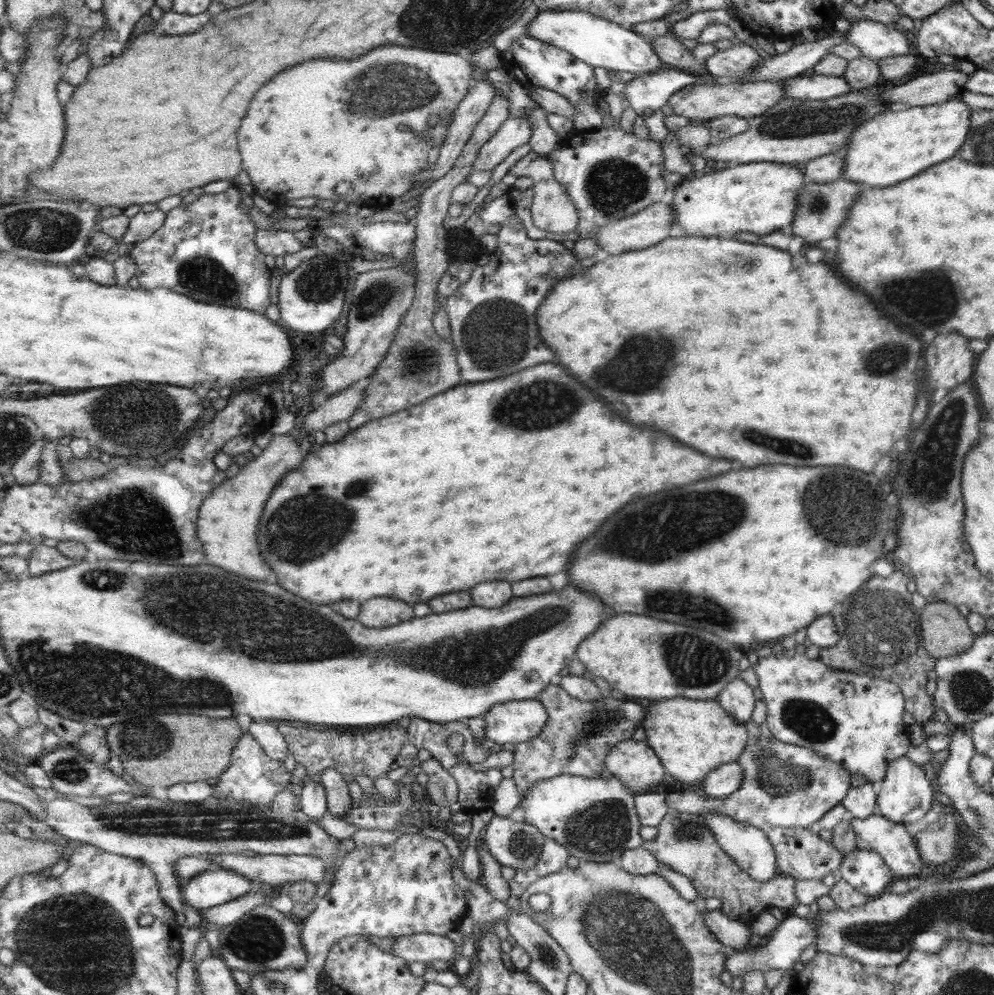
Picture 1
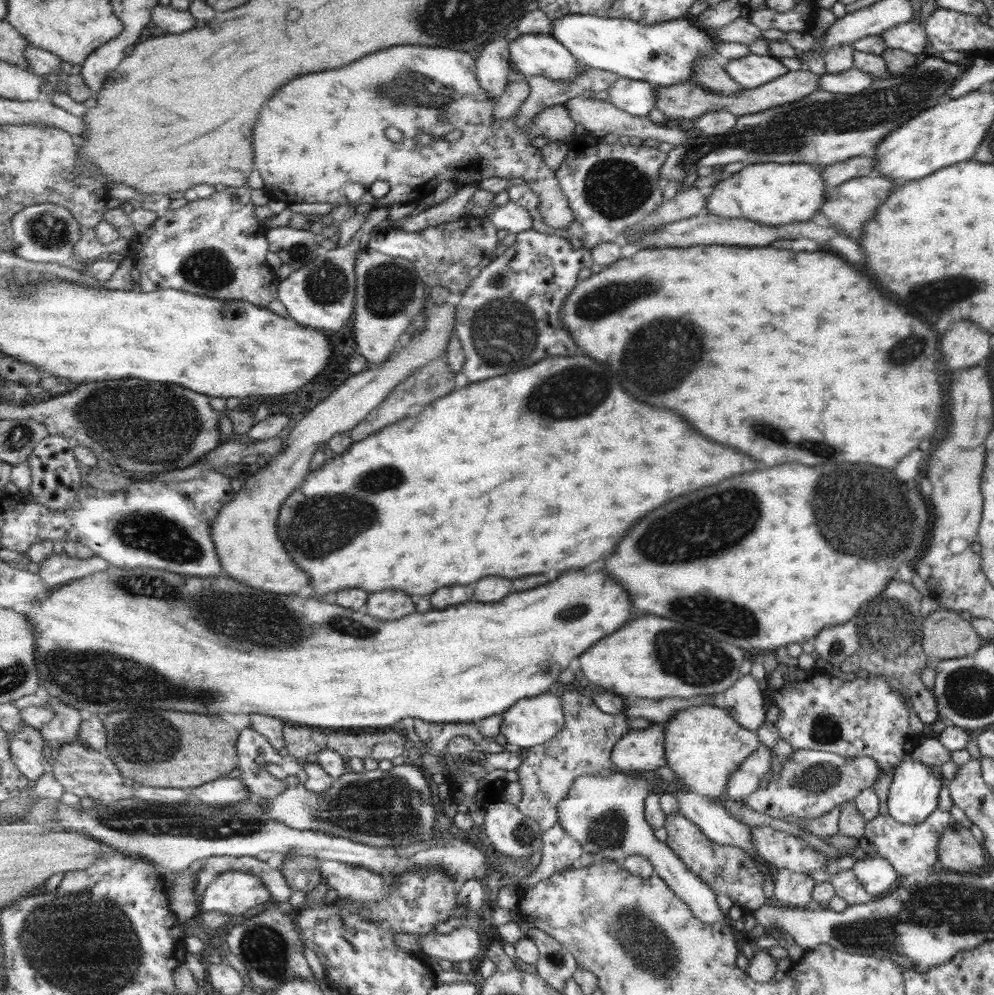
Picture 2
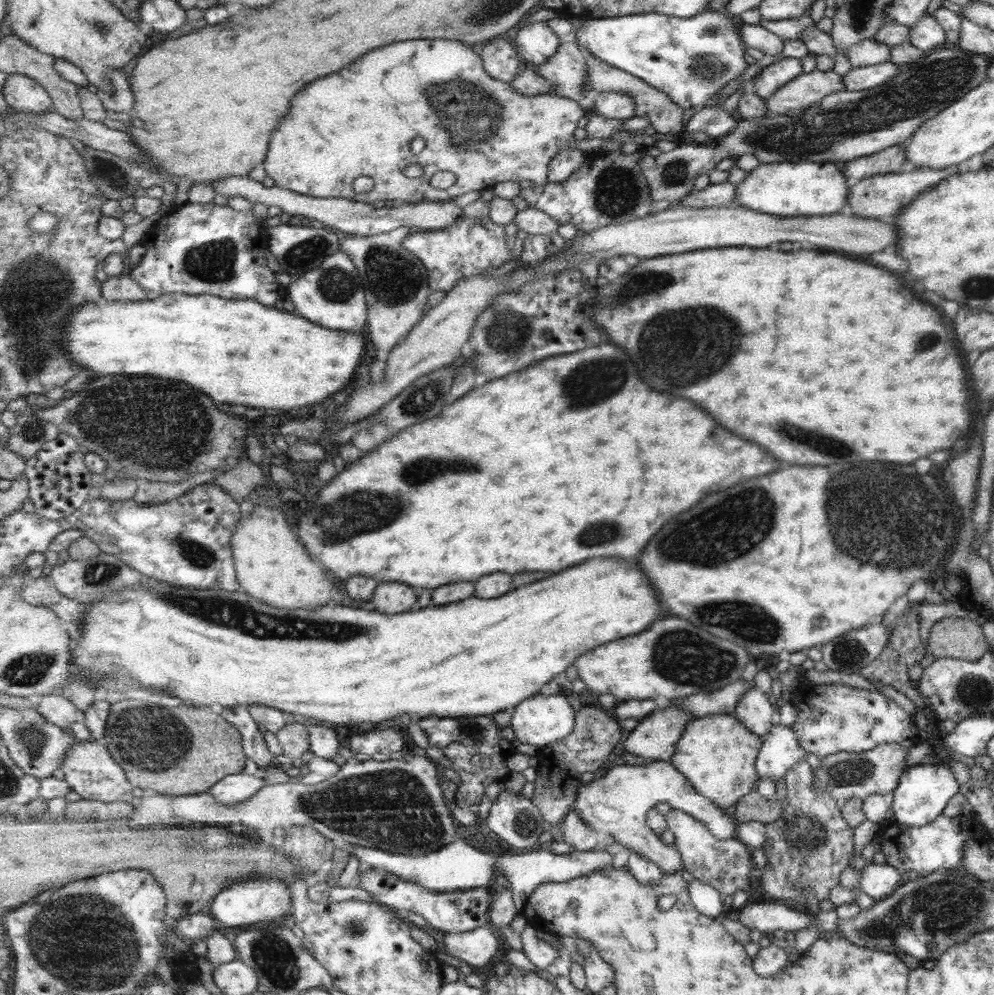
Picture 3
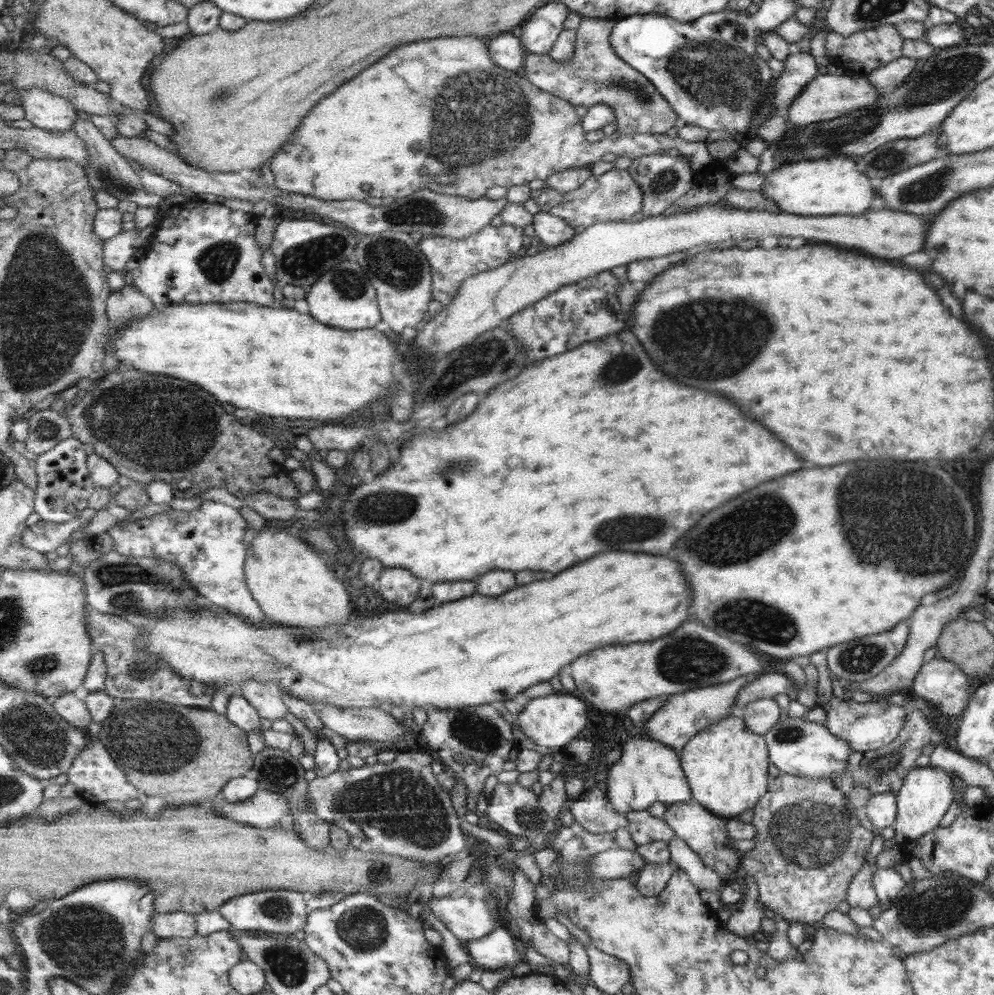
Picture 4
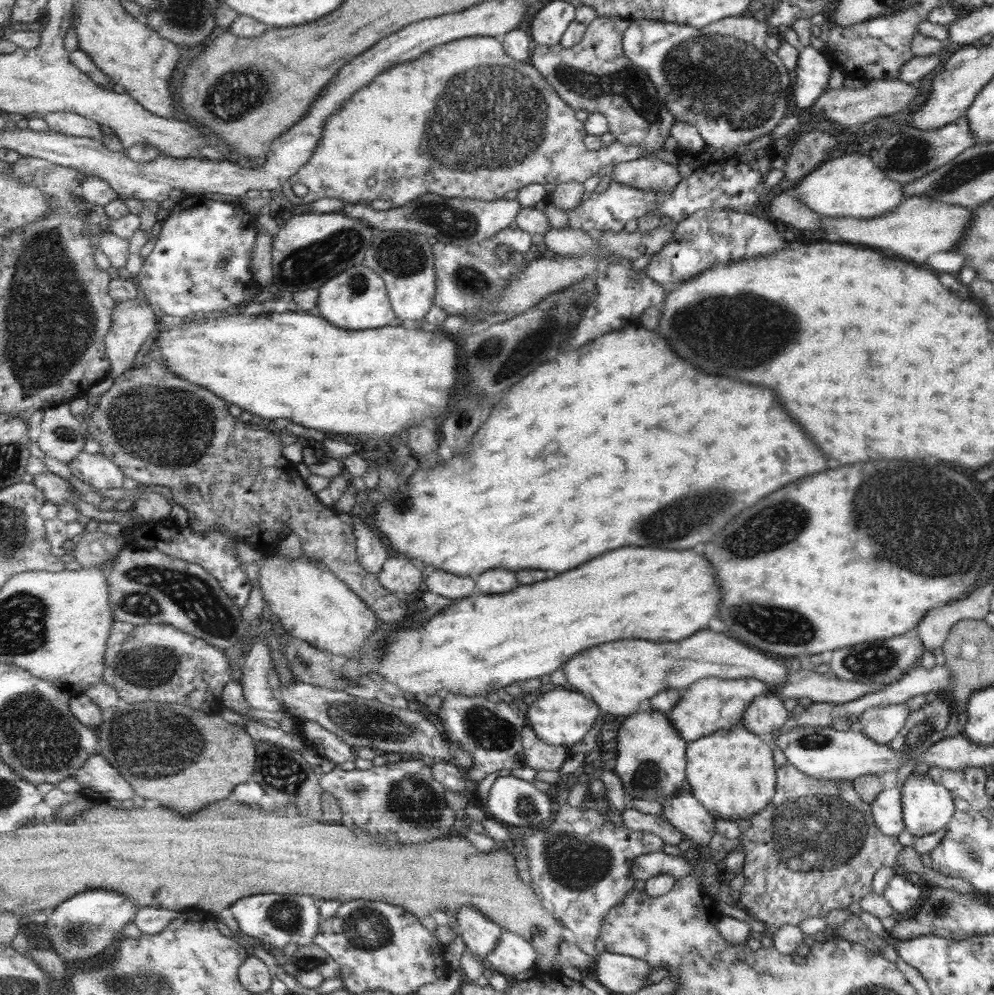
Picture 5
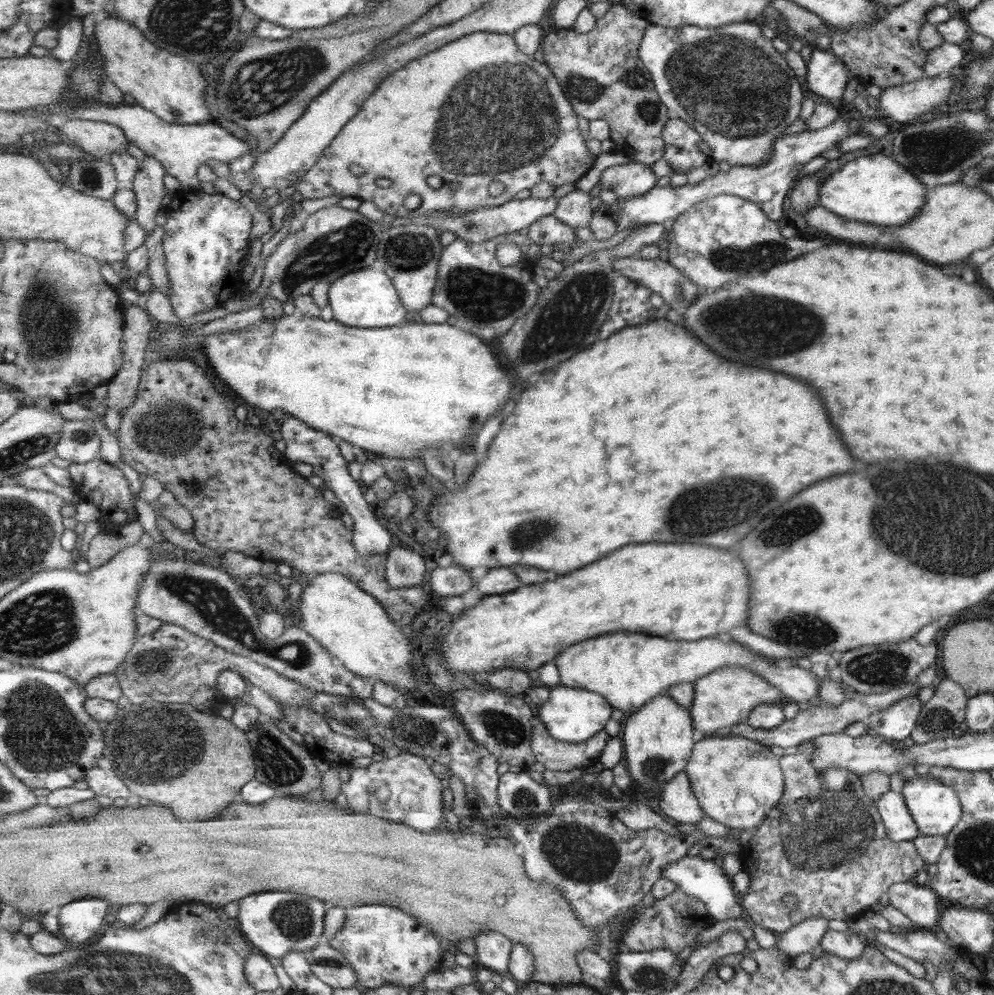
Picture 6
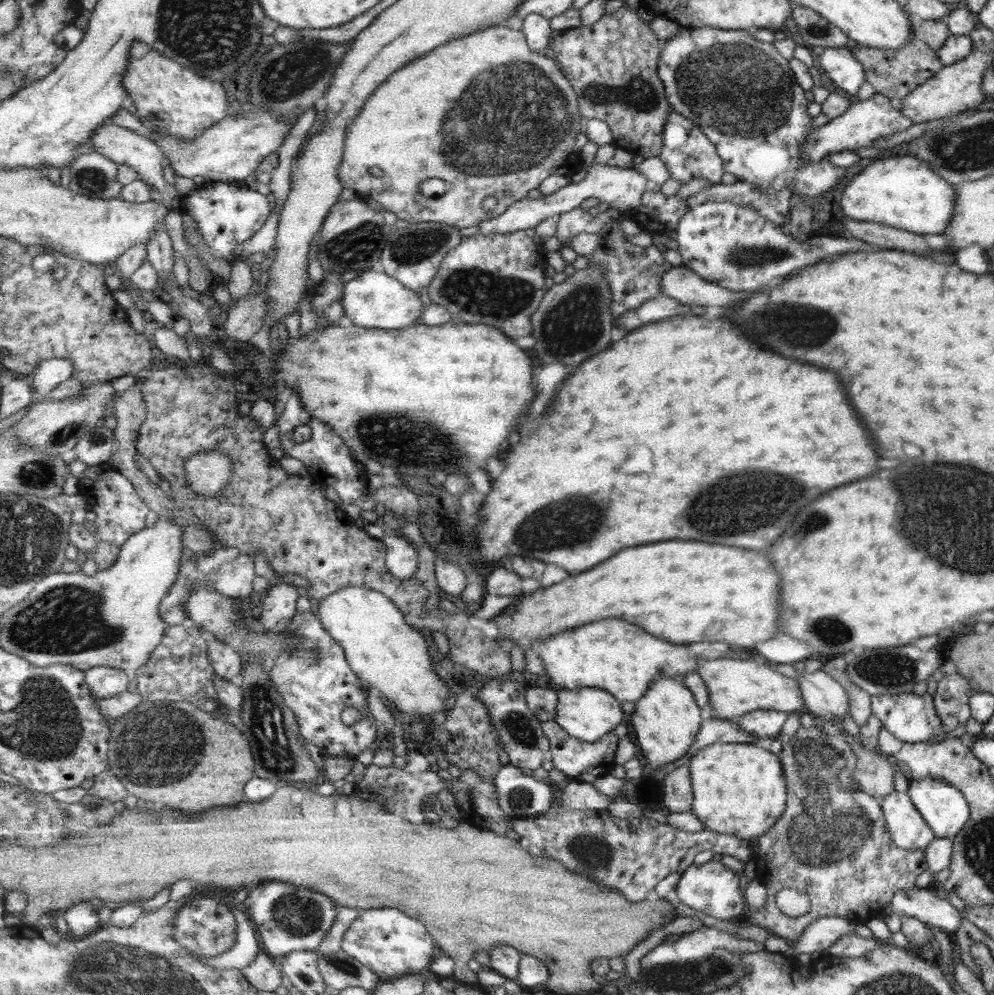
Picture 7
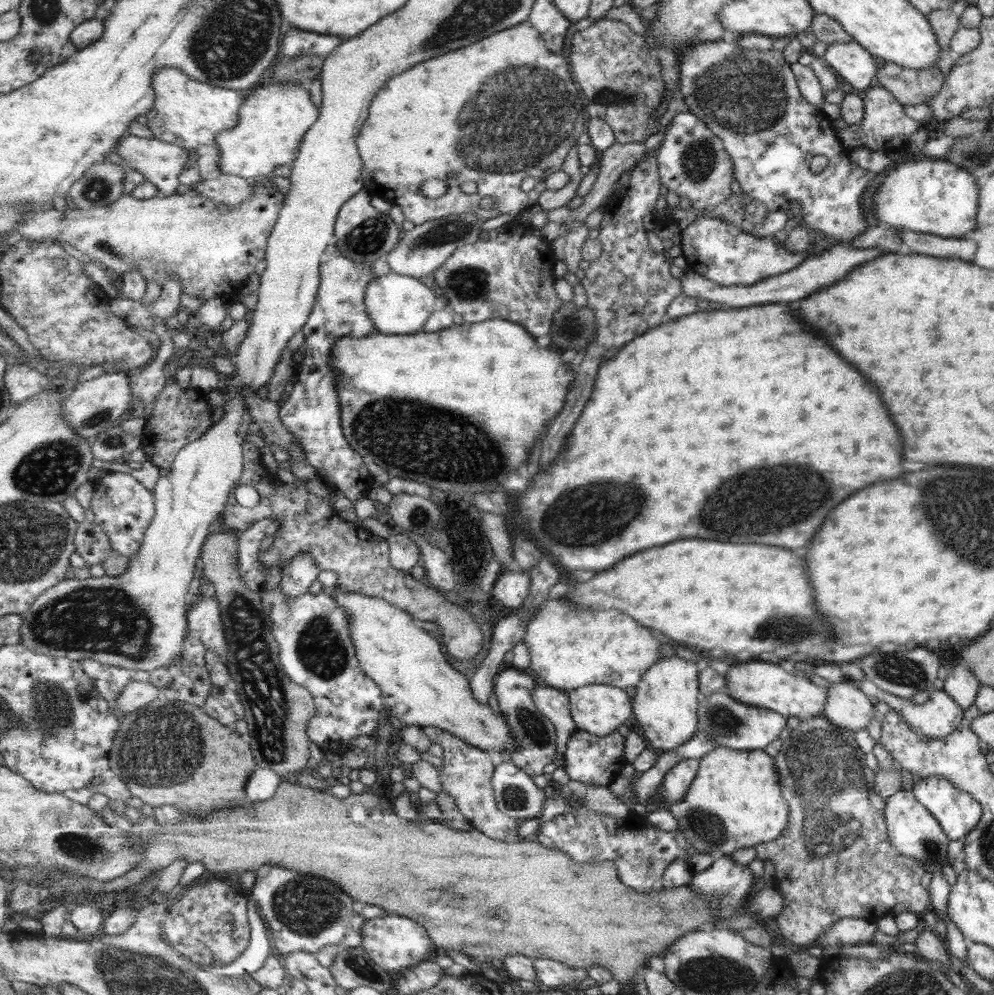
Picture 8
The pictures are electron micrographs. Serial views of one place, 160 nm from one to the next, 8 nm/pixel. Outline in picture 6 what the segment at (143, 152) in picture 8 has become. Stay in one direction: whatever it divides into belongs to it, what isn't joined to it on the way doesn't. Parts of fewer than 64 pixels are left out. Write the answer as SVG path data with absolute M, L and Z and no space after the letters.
M75 119L58 124L60 130L75 145L107 162L113 153L124 153L127 143L131 143L124 130L113 123Z

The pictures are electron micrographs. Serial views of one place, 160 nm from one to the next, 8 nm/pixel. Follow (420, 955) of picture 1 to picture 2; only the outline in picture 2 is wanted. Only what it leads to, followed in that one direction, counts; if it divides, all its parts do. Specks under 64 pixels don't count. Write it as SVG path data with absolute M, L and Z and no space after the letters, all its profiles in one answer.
M461 927L451 934L435 931L418 936L420 954L451 961L454 965L461 960L473 960L481 952L481 934L470 927Z

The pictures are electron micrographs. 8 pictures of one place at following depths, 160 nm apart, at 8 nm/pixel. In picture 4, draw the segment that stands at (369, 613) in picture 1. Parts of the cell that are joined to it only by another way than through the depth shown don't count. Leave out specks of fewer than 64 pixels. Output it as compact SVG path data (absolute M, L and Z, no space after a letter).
M386 567L380 578L377 580L377 590L385 600L386 606L389 604L399 604L399 606L409 606L415 602L421 588L419 580L403 568Z

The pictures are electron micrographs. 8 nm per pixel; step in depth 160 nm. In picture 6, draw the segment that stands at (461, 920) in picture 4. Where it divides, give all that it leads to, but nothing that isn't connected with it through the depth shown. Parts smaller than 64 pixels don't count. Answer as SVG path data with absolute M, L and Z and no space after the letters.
M487 931L479 933L474 942L479 967L482 966L504 976L509 975L514 942L508 936L497 931Z

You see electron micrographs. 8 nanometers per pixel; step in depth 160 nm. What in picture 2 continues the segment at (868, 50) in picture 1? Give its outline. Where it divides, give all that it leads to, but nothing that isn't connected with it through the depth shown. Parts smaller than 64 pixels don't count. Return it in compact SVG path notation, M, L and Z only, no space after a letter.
M916 12L911 21L899 23L883 29L878 36L887 48L895 48L921 57L927 51L924 25L918 20Z

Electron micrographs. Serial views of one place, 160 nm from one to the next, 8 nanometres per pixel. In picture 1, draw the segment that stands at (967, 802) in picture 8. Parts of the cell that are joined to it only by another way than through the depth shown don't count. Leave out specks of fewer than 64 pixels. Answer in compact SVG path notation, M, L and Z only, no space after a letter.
M901 757L889 762L884 777L876 786L876 812L890 822L911 824L923 818L931 807L933 781L928 779L921 766Z

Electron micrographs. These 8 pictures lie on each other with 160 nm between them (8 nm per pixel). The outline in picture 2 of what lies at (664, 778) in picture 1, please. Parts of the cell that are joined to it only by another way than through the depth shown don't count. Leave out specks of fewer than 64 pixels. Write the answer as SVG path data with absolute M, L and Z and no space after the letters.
M653 723L647 728L630 731L613 750L612 762L617 771L631 774L632 772L653 772L657 768L668 766L665 749L667 724Z

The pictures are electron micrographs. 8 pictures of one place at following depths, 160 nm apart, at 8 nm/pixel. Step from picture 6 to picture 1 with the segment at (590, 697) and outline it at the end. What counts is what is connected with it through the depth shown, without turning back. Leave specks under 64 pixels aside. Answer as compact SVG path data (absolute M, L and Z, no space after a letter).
M535 700L511 701L493 706L483 719L486 739L499 745L513 745L531 741L543 734L549 724L549 711L545 704Z

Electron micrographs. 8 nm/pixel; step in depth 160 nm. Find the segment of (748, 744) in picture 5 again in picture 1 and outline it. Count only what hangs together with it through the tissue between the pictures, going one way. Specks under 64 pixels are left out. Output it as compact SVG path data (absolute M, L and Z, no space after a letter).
M673 698L673 699L663 699L661 701L647 702L647 718L643 722L642 727L645 730L646 741L649 743L660 756L662 763L667 770L667 773L670 777L670 782L682 786L685 788L689 784L696 784L697 790L699 789L699 784L702 784L704 778L709 776L711 772L715 769L718 769L719 766L725 765L727 763L736 762L737 758L740 757L740 754L744 752L745 746L747 746L747 734L745 734L745 728L741 722L735 722L731 716L727 716L727 712L723 710L721 704L717 700L693 700L693 698Z

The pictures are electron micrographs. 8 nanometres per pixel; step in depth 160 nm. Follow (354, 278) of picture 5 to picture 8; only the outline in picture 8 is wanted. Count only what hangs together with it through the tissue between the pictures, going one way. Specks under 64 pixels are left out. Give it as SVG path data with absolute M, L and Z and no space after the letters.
M396 273L378 276L368 284L365 302L372 321L376 323L379 333L390 335L410 335L423 330L429 317L440 307L430 284L413 277L405 277Z

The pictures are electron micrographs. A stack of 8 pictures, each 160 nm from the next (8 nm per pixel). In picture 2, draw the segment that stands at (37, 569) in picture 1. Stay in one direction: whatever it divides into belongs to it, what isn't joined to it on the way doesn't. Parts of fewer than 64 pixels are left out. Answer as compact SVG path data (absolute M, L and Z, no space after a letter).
M65 552L51 553L41 563L39 576L41 576L42 582L53 590L68 582L91 576L111 567L107 560L97 555L80 559L70 557Z

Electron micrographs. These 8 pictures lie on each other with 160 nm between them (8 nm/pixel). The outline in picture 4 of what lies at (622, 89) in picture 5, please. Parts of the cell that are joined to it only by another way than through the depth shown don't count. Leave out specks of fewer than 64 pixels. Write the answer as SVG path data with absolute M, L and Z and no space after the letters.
M585 17L576 29L576 49L569 62L557 62L550 54L527 52L524 76L541 90L568 99L575 106L588 108L608 104L615 111L615 124L620 133L674 133L674 126L680 118L676 110L644 74L625 62L613 48L611 36L617 21Z

